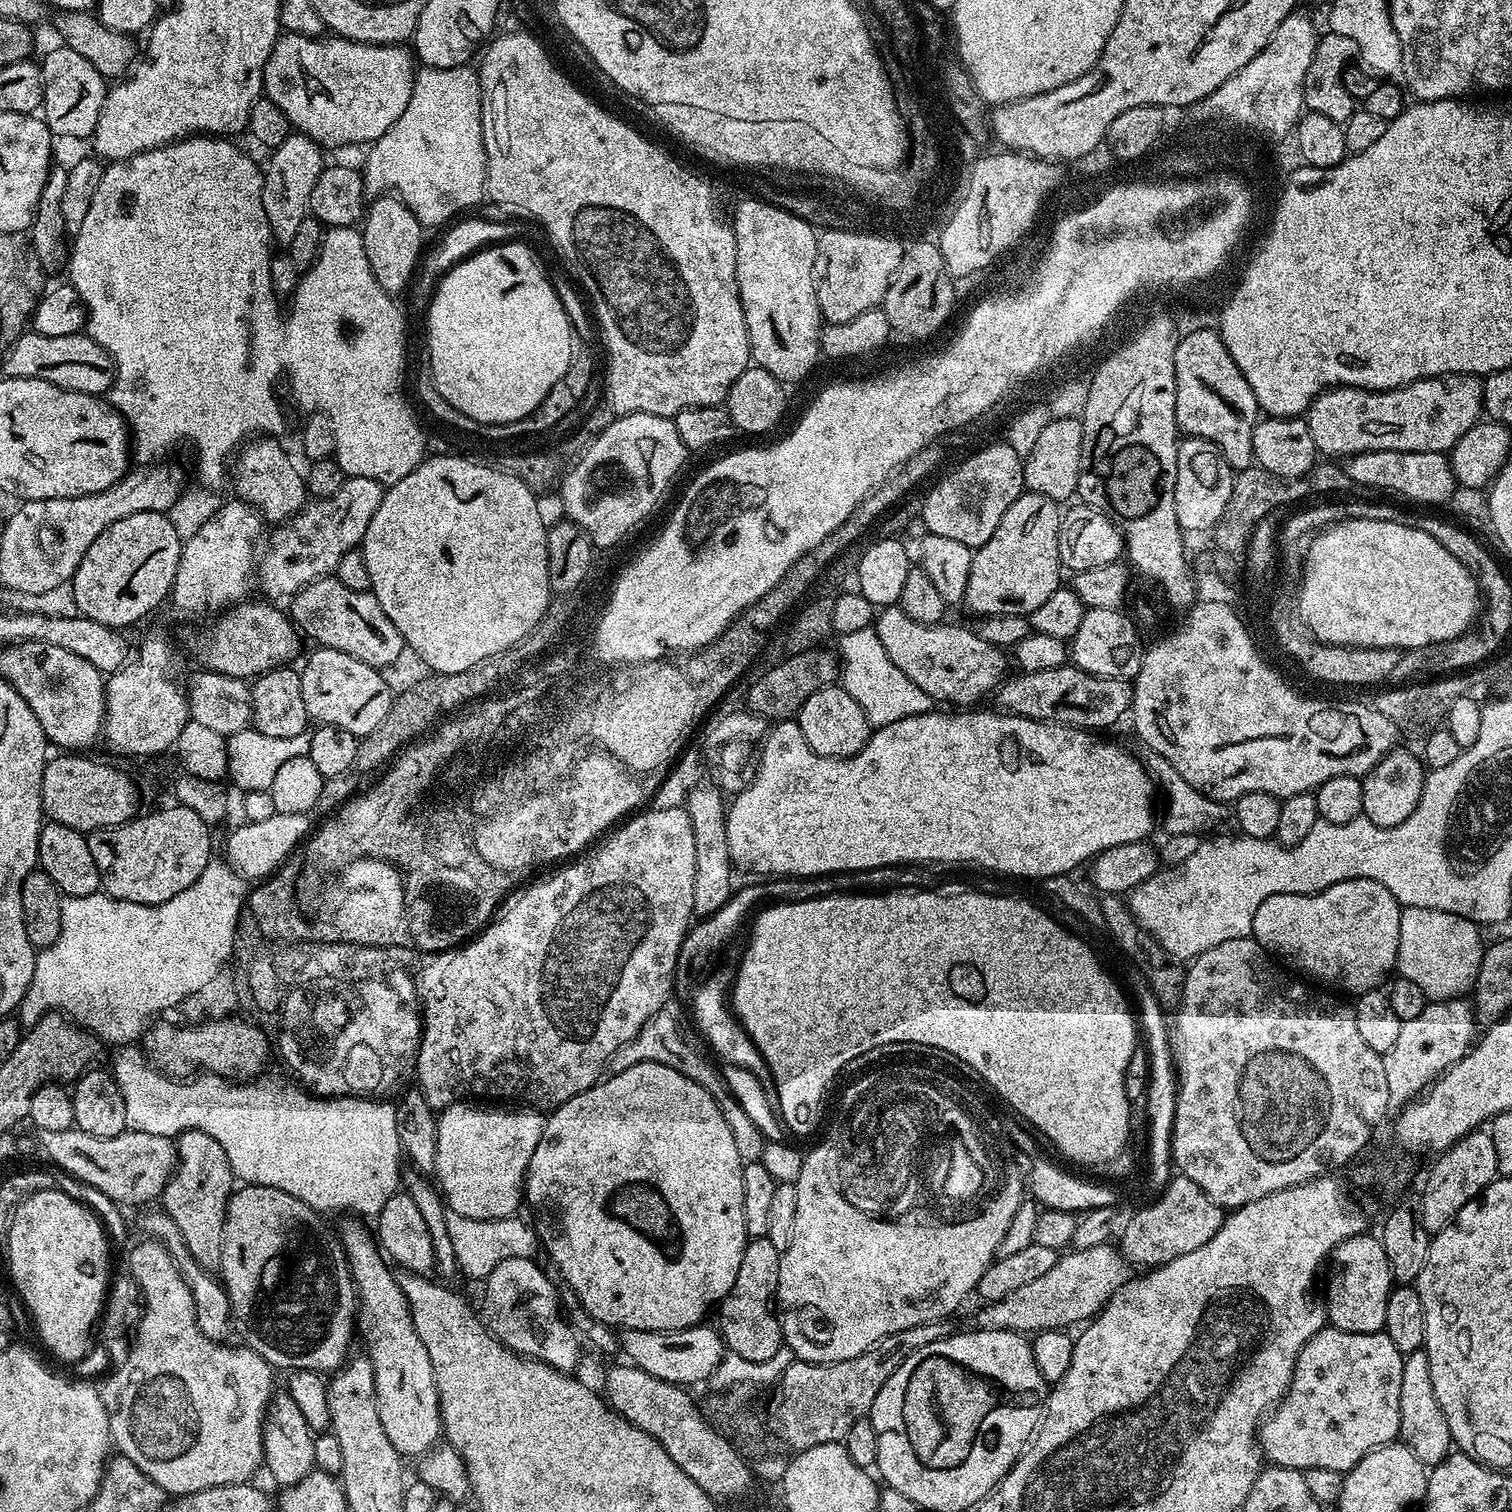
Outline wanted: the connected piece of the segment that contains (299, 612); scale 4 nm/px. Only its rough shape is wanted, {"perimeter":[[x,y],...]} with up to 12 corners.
{"perimeter":[[323,576],[291,597],[322,648],[372,668],[406,652],[371,591]]}

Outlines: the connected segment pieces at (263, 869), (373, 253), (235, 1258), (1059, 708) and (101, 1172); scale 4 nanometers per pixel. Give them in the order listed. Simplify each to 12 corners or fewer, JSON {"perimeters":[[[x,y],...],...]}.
{"perimeters":[[[272,812],[238,825],[226,863],[248,882],[304,844],[313,817]],[[385,194],[367,205],[370,270],[389,294],[409,287],[426,229]],[[244,1184],[218,1276],[241,1341],[335,1374],[358,1307],[337,1233]],[[1069,662],[994,693],[1013,716],[1100,730],[1132,710],[1132,684]],[[33,1127],[61,1173],[121,1206],[163,1197],[171,1136]]]}

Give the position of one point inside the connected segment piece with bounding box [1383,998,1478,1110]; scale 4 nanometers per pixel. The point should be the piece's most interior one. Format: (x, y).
(1427, 1046)

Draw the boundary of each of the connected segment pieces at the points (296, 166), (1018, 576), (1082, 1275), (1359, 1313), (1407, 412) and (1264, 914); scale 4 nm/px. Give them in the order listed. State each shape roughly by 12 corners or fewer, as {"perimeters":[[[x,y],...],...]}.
{"perimeters":[[[292,132],[263,165],[262,210],[287,246],[309,219],[326,166],[319,144]],[[1027,490],[972,553],[963,607],[1028,616],[1062,587],[1059,503]],[[1111,1243],[1068,1250],[985,1303],[979,1331],[1083,1325],[1130,1279]],[[1379,1235],[1330,1257],[1326,1320],[1383,1332],[1394,1281]],[[1484,380],[1330,388],[1308,407],[1317,453],[1451,453]],[[1343,880],[1274,894],[1251,939],[1317,985],[1379,989],[1401,904]]]}

